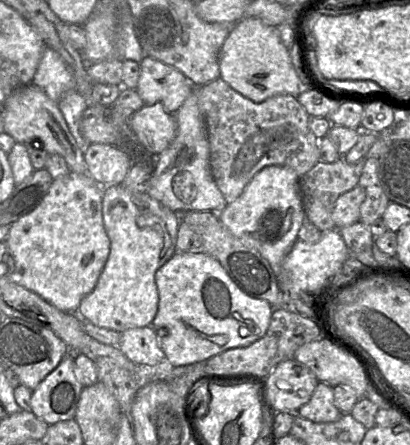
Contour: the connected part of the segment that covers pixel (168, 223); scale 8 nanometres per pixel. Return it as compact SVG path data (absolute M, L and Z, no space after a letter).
M119 184L103 188L102 217L110 240L110 253L95 288L81 300L77 315L98 327L120 333L131 328L150 326L159 301L155 273L176 253L180 216L148 193L133 192Z

